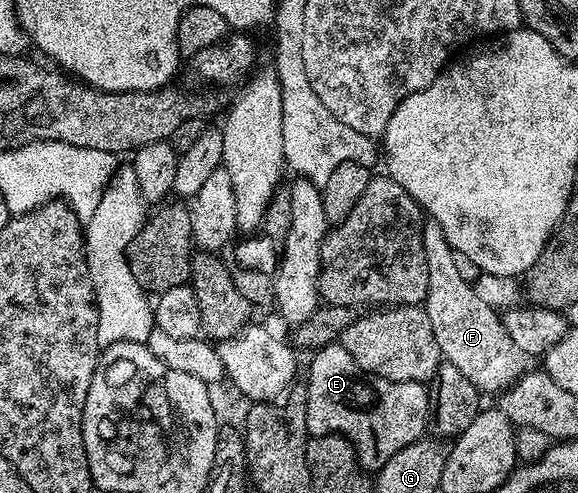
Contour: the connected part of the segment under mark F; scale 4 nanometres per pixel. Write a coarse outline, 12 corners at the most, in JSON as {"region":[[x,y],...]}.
{"region":[[424,220],[425,308],[443,361],[480,394],[532,368]]}

